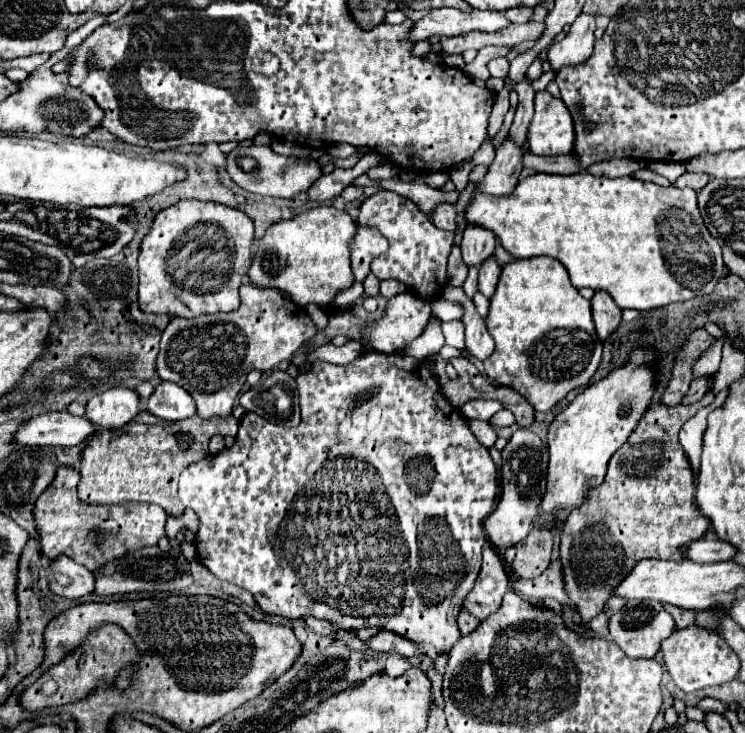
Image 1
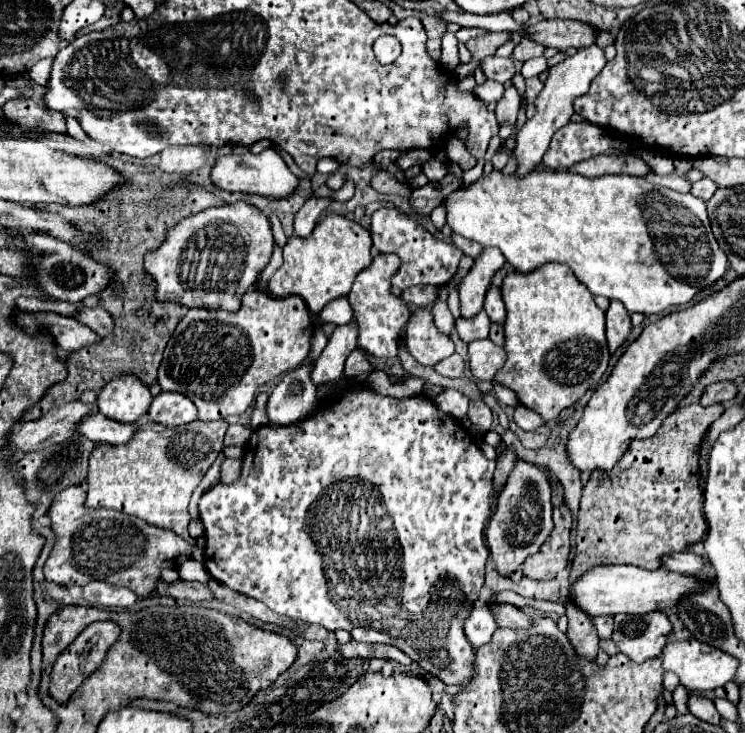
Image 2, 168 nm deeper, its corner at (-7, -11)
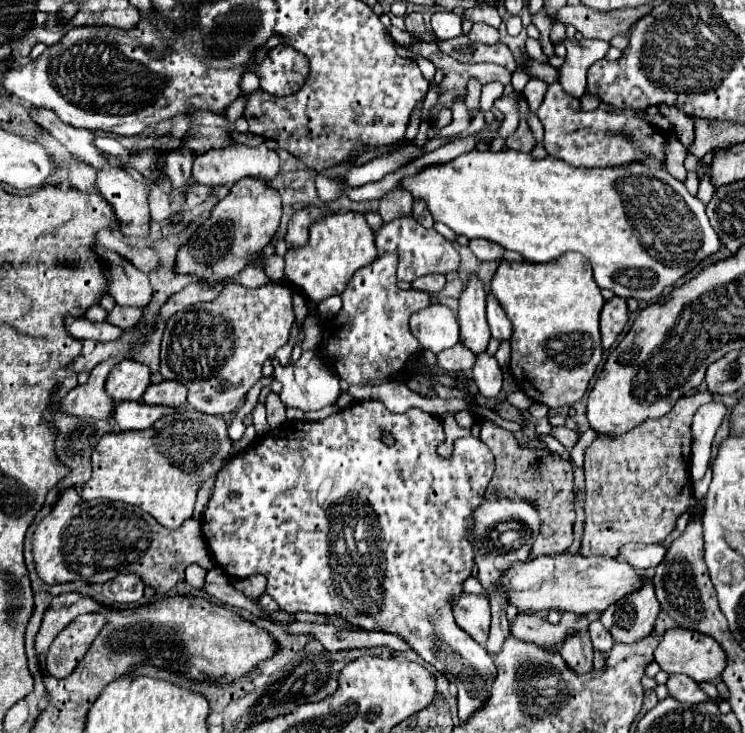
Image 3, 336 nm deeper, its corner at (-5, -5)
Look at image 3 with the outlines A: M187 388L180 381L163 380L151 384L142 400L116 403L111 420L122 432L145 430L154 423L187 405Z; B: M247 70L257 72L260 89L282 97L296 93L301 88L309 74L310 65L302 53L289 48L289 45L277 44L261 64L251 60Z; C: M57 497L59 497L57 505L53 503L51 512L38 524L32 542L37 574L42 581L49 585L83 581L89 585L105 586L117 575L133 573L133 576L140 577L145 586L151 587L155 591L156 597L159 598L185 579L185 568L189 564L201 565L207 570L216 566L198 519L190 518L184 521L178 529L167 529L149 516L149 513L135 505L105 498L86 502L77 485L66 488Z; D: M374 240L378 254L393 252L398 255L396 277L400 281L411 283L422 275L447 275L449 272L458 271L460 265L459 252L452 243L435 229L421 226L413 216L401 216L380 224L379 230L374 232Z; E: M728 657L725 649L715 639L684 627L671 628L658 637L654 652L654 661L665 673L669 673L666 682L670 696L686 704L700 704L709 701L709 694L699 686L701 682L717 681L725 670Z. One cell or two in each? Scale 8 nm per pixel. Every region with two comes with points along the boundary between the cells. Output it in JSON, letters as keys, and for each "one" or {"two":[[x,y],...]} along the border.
{"A":{"two":[[141,401],[159,407],[169,407],[172,410]]},"B":"one","C":"one","D":"one","E":{"two":[[670,676],[673,673],[681,673],[690,676],[698,683]]}}

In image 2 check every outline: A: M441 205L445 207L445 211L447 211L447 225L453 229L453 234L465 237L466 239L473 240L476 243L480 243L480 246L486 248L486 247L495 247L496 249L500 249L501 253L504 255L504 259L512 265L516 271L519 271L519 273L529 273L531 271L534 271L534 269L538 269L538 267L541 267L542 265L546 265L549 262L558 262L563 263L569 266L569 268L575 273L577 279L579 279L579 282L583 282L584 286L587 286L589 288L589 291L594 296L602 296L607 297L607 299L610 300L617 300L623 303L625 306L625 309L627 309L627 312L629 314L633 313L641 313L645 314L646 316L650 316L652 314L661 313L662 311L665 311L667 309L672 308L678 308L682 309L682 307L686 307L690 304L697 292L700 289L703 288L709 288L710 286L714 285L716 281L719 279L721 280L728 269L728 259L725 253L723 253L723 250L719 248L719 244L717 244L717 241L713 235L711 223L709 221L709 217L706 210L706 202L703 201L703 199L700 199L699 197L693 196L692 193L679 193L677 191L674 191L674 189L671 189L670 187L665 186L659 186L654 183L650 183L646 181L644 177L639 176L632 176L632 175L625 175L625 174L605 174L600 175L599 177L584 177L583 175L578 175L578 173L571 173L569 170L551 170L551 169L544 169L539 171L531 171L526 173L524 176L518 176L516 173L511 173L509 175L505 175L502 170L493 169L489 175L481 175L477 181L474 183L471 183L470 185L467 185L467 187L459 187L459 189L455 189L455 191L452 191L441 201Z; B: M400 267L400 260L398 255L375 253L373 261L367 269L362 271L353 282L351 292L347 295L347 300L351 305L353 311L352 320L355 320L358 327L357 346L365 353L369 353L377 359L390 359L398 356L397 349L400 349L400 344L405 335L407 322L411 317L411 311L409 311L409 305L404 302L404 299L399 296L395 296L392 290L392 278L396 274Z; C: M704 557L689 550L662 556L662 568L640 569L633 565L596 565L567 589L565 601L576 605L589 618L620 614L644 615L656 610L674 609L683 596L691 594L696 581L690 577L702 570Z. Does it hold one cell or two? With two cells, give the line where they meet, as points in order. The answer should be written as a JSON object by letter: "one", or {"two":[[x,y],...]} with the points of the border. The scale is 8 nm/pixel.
{"A":"one","B":"one","C":{"two":[[662,568],[681,572],[689,576]]}}

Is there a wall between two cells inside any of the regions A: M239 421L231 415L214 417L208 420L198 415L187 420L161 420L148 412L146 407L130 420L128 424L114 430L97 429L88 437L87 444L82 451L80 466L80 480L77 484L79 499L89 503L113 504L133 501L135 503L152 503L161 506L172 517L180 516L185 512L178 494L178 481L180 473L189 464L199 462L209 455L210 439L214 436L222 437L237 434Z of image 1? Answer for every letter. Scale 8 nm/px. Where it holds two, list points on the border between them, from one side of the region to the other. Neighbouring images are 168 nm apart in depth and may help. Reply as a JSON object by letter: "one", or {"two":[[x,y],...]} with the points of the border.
{"A":"one"}

